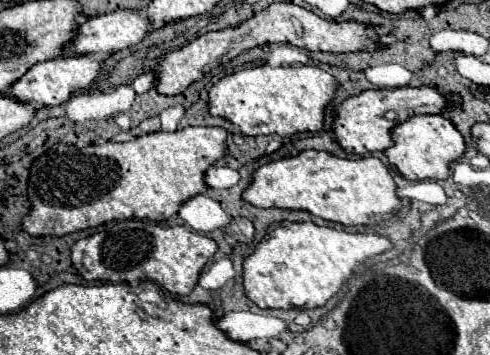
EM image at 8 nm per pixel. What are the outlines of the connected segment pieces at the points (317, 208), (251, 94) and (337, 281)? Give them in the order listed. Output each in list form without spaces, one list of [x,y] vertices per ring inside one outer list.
[[[303,150],[297,156],[261,166],[253,176],[253,184],[243,192],[243,200],[257,208],[277,206],[287,210],[307,210],[323,220],[357,226],[379,224],[399,212],[401,200],[395,190],[397,186],[391,172],[375,156],[349,160],[323,150]]]
[[[263,64],[243,68],[219,80],[209,92],[209,114],[231,120],[247,136],[291,136],[299,132],[319,132],[325,122],[325,106],[333,100],[335,92],[335,78],[319,66],[273,68]]]
[[[281,222],[271,236],[267,236],[255,252],[245,258],[243,286],[247,296],[259,308],[317,308],[341,290],[351,278],[353,268],[391,248],[387,236],[345,232],[313,222]]]

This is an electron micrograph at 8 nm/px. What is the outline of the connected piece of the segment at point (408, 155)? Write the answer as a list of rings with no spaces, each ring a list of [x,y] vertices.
[[[423,114],[405,120],[393,128],[395,144],[385,150],[389,162],[399,170],[407,180],[445,180],[449,176],[451,162],[459,160],[465,154],[463,134],[441,114]]]

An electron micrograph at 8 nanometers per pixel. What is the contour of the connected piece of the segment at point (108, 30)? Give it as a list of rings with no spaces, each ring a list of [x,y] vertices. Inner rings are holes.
[[[115,10],[109,14],[101,14],[101,16],[93,16],[87,18],[77,32],[77,40],[71,42],[63,54],[99,54],[99,52],[117,52],[117,50],[125,50],[131,48],[135,44],[139,44],[147,34],[153,32],[153,24],[149,22],[147,16],[143,16],[137,10]]]

